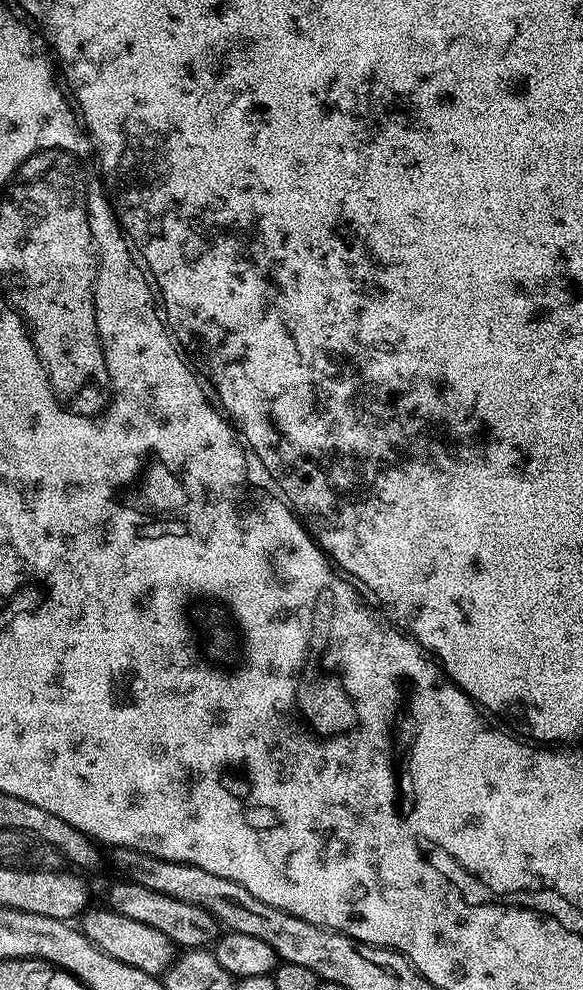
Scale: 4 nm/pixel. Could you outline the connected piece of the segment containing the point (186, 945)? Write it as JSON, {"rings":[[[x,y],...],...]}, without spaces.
{"rings":[[[131,882],[123,883],[114,885],[108,892],[108,900],[112,903],[109,904],[111,911],[118,913],[119,916],[134,918],[134,922],[146,922],[146,926],[162,930],[162,934],[169,936],[173,944],[184,950],[196,950],[220,939],[222,935],[220,921],[202,906],[182,902],[166,894],[158,894],[154,890],[146,890],[146,886],[138,886]]]}

